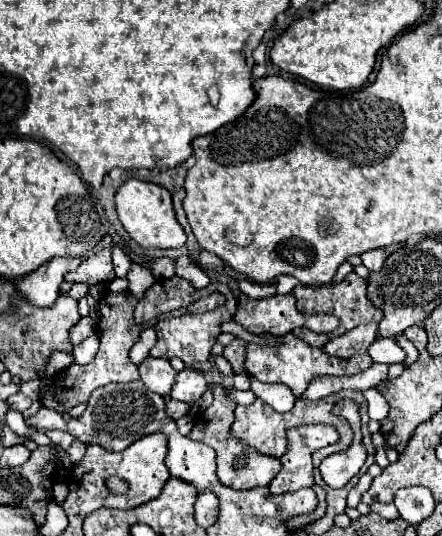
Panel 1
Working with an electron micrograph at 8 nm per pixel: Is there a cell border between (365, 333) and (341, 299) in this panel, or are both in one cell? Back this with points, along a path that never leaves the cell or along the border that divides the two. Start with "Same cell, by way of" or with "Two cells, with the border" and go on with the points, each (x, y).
Two cells, with the border (324, 349), (324, 346), (330, 340), (343, 336), (346, 332), (360, 324), (379, 323)

